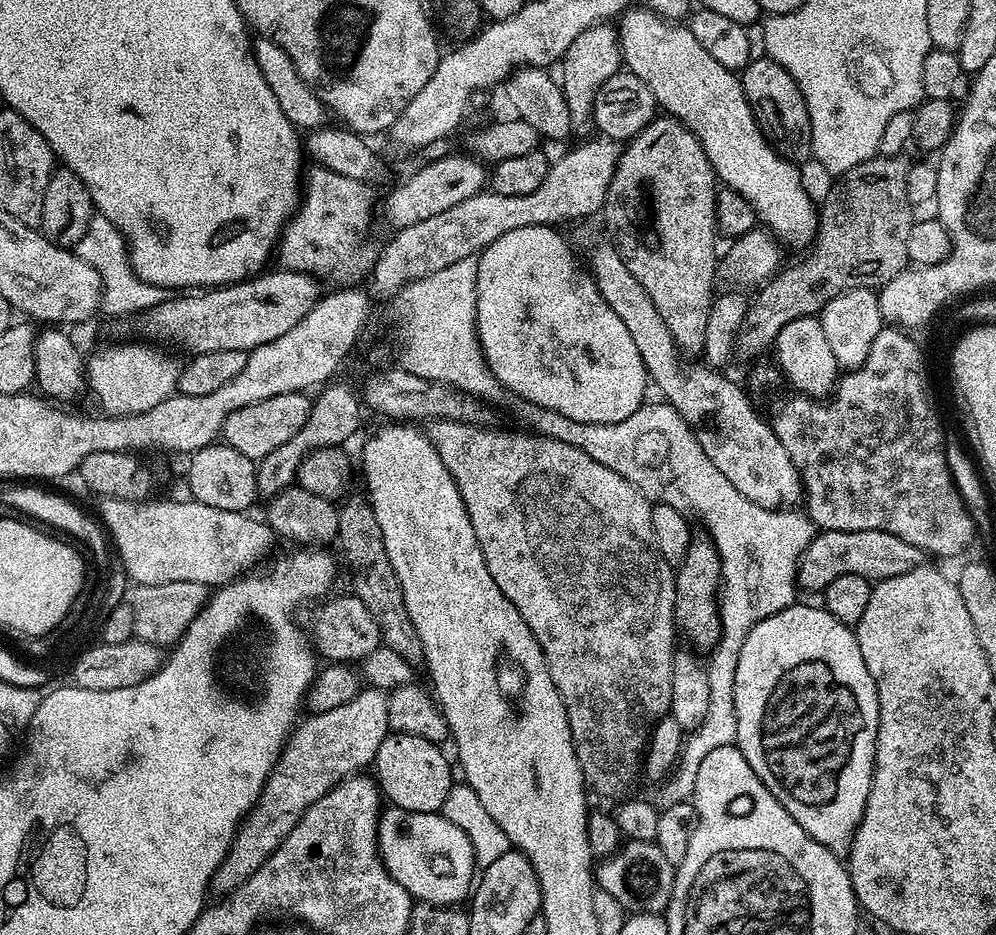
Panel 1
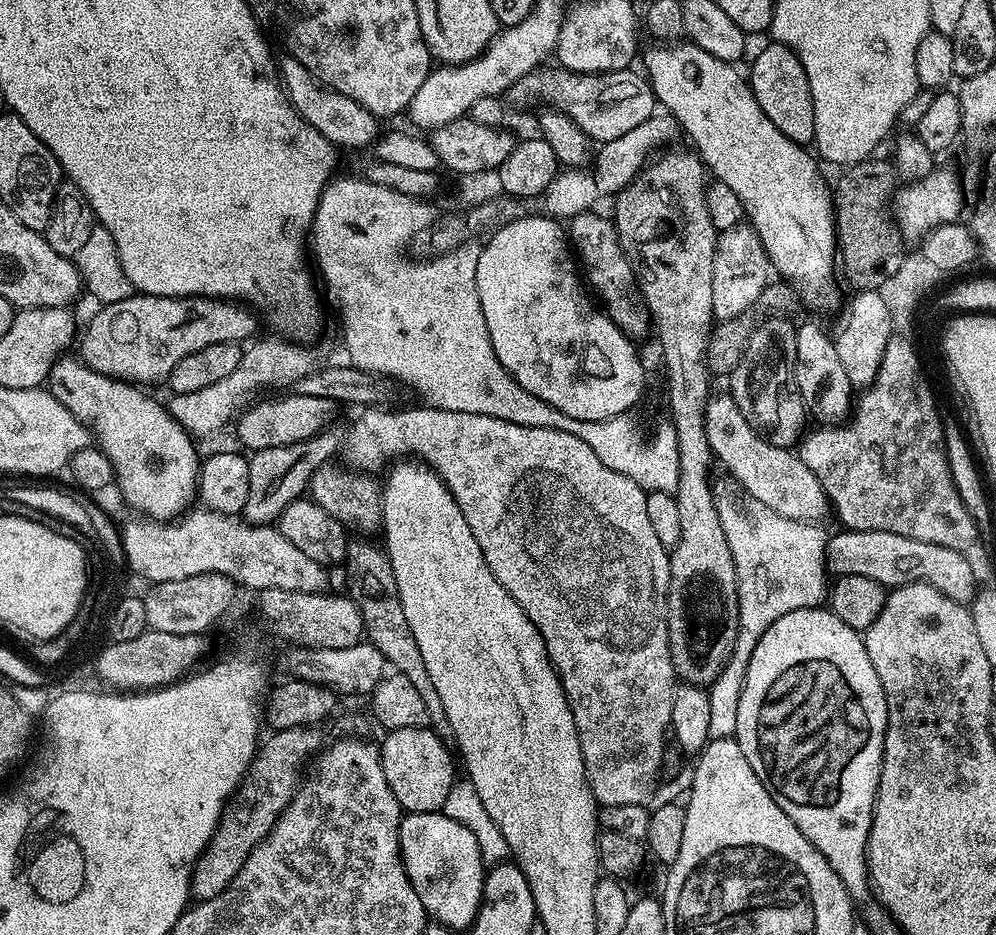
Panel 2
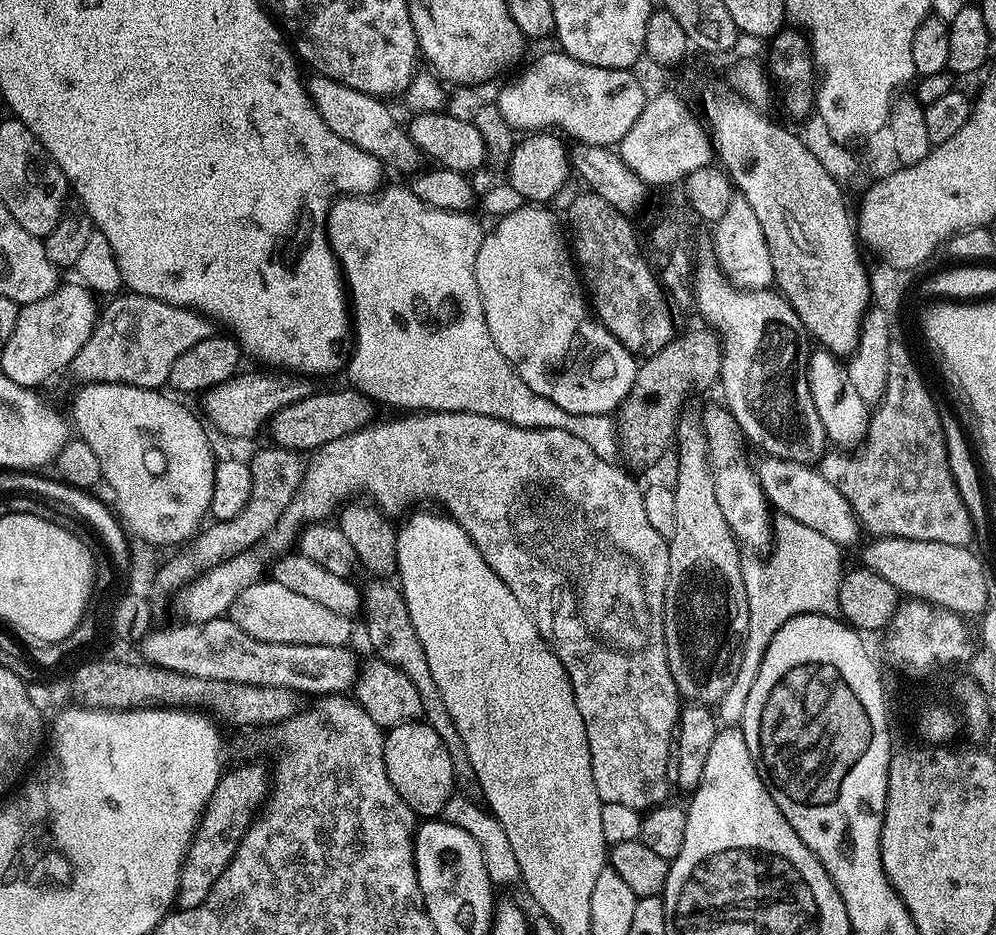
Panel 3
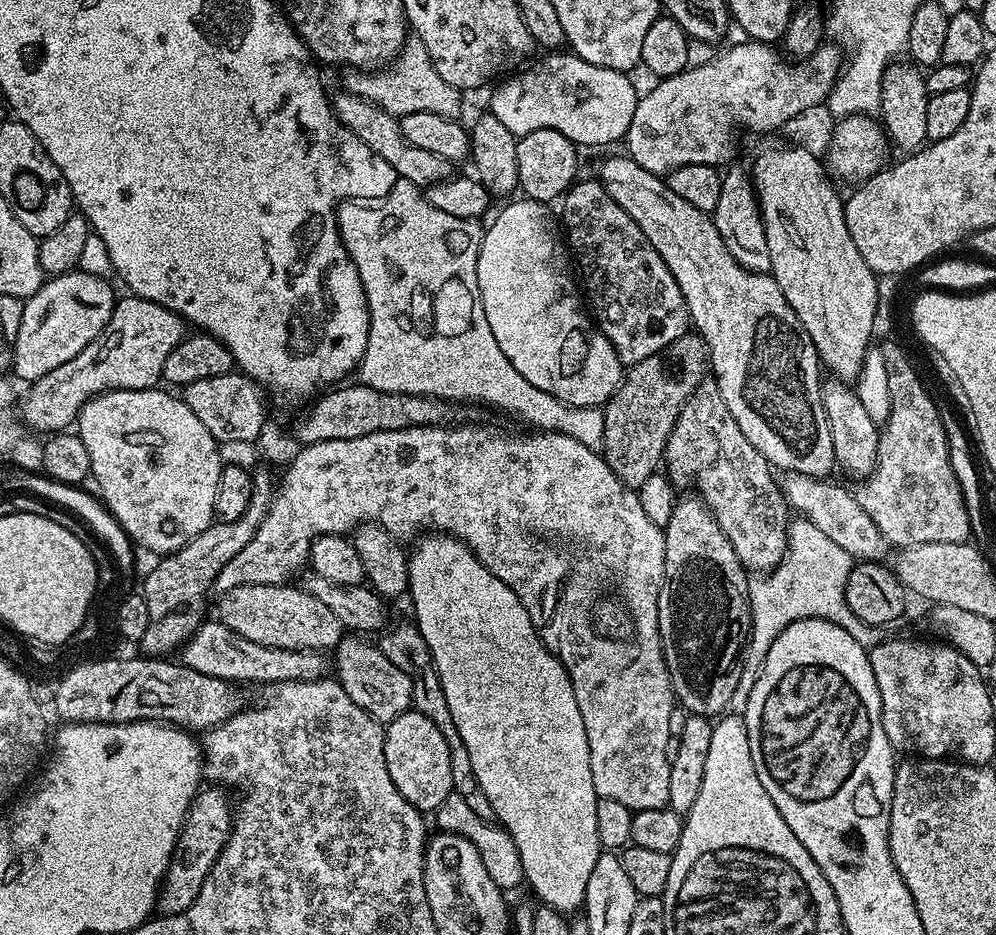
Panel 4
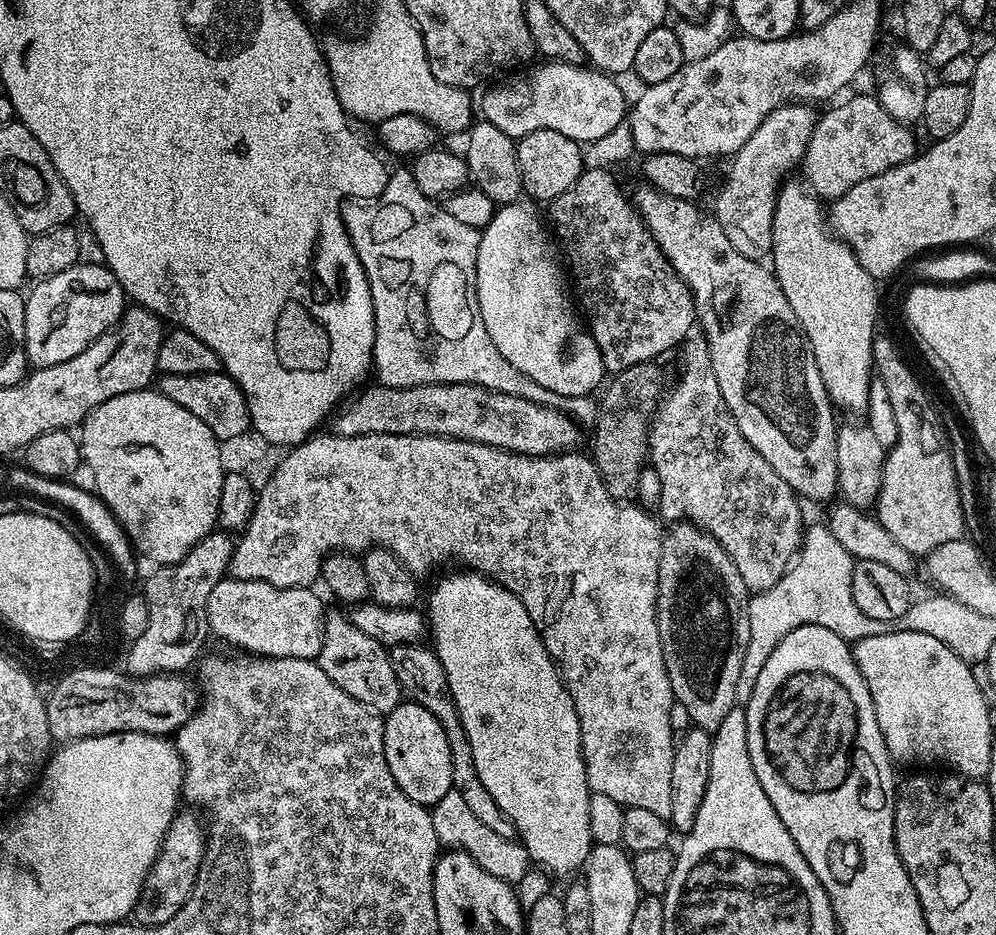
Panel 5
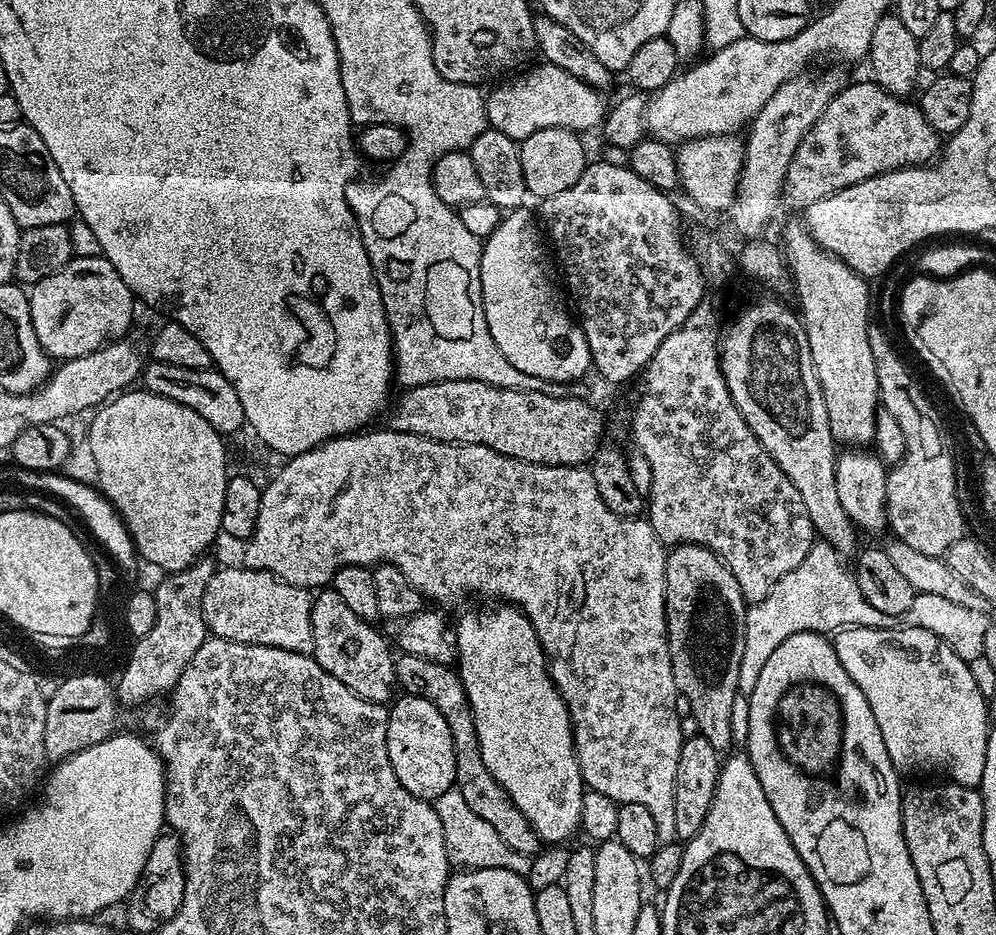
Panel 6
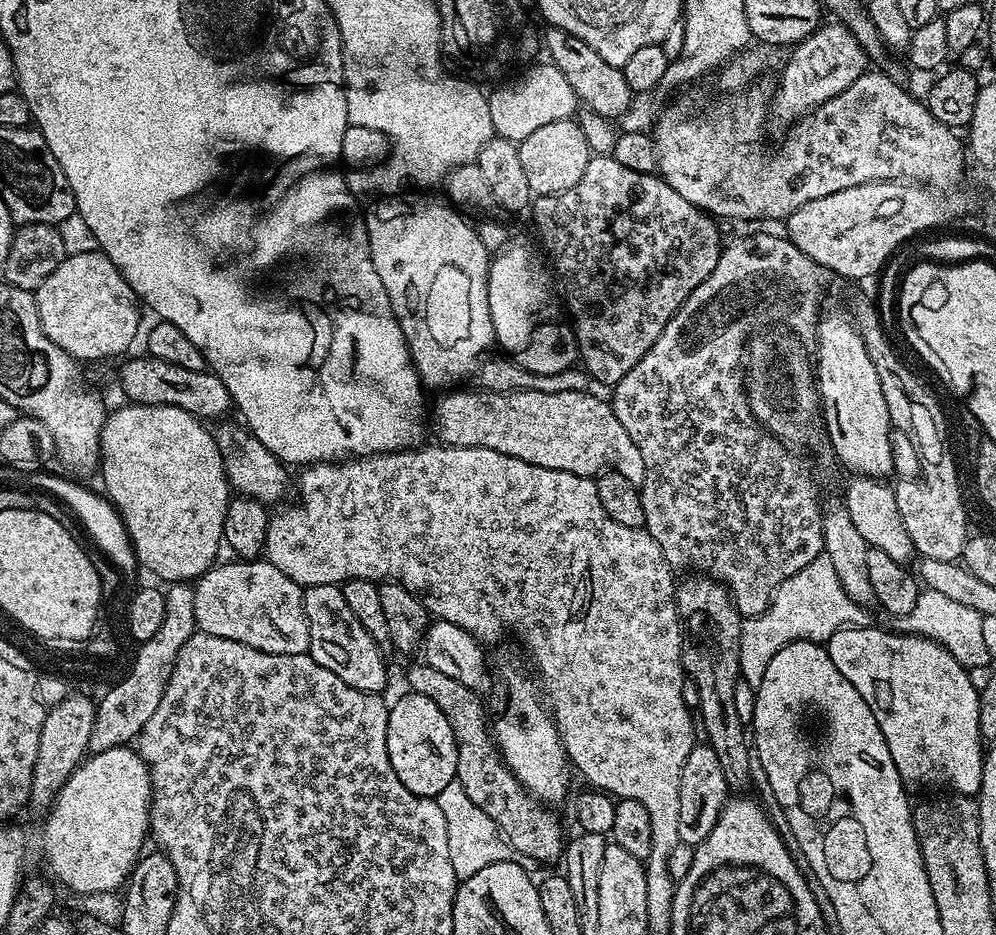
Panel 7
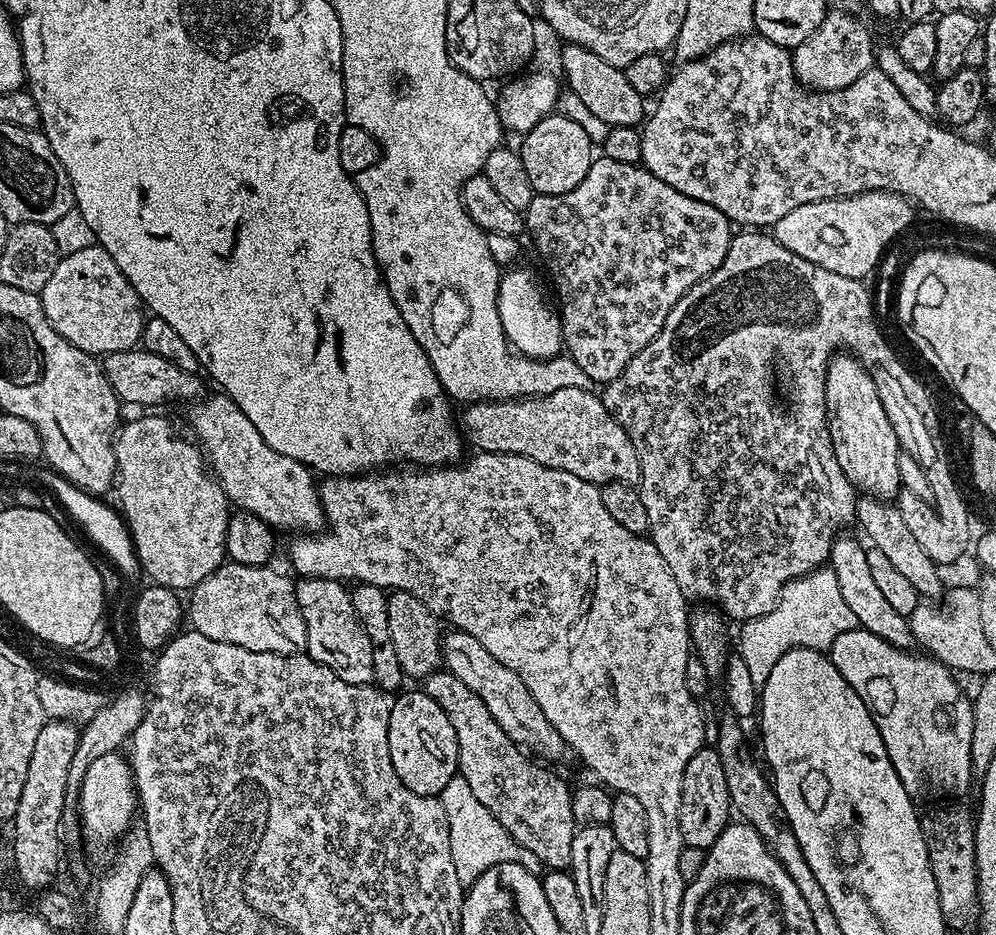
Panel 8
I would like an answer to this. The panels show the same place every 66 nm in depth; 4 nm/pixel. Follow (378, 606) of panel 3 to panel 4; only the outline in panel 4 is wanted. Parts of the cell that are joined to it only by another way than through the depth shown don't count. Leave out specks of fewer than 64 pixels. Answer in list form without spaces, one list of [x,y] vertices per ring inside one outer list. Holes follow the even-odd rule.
[[[415,623],[394,624],[379,637],[381,640],[378,640],[378,646],[382,650],[382,654],[386,654],[386,658],[390,658],[390,662],[394,662],[394,666],[398,666],[410,678],[415,711],[426,714],[426,718],[430,718],[430,722],[434,722],[434,726],[438,726],[438,730],[442,730],[442,734],[446,738],[446,746],[450,746],[453,789],[464,796],[471,810],[474,810],[474,814],[483,818],[491,817],[492,807],[490,802],[486,798],[486,794],[476,787],[476,778],[472,775],[471,768],[468,767],[468,751],[458,734],[458,726],[454,726],[450,706],[446,706],[446,694],[442,694],[442,682],[440,676],[436,673],[436,667],[432,661],[426,638],[422,638],[422,634],[416,628]]]

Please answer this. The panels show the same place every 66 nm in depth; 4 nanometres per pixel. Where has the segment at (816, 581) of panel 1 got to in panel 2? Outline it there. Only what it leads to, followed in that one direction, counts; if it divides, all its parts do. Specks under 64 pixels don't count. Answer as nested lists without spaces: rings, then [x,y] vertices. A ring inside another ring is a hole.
[[[840,530],[837,536],[829,535],[824,562],[833,577],[862,574],[862,578],[874,578],[886,590],[903,584],[925,583],[942,590],[946,598],[966,604],[978,575],[968,558],[958,550],[934,546],[934,542],[918,542],[918,538],[902,538],[902,534],[890,534],[886,530]]]

